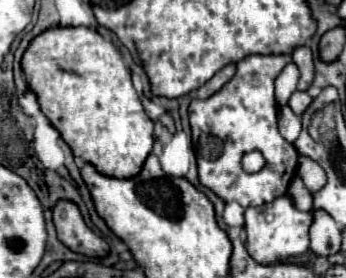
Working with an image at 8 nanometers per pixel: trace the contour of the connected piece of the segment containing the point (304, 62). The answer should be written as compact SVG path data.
M302 45L296 47L292 53L292 61L300 69L300 79L298 79L298 91L306 91L314 79L314 61L312 61L312 51L310 47Z

